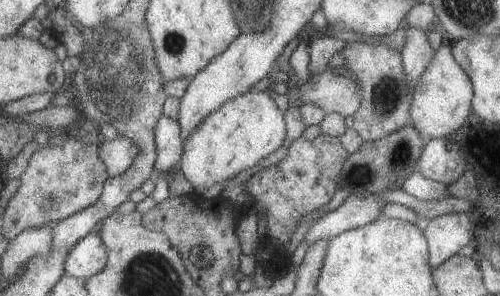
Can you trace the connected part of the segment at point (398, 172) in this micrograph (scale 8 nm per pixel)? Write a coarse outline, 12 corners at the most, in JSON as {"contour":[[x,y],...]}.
{"contour":[[415,127],[367,141],[343,165],[338,188],[382,195],[419,173]]}

